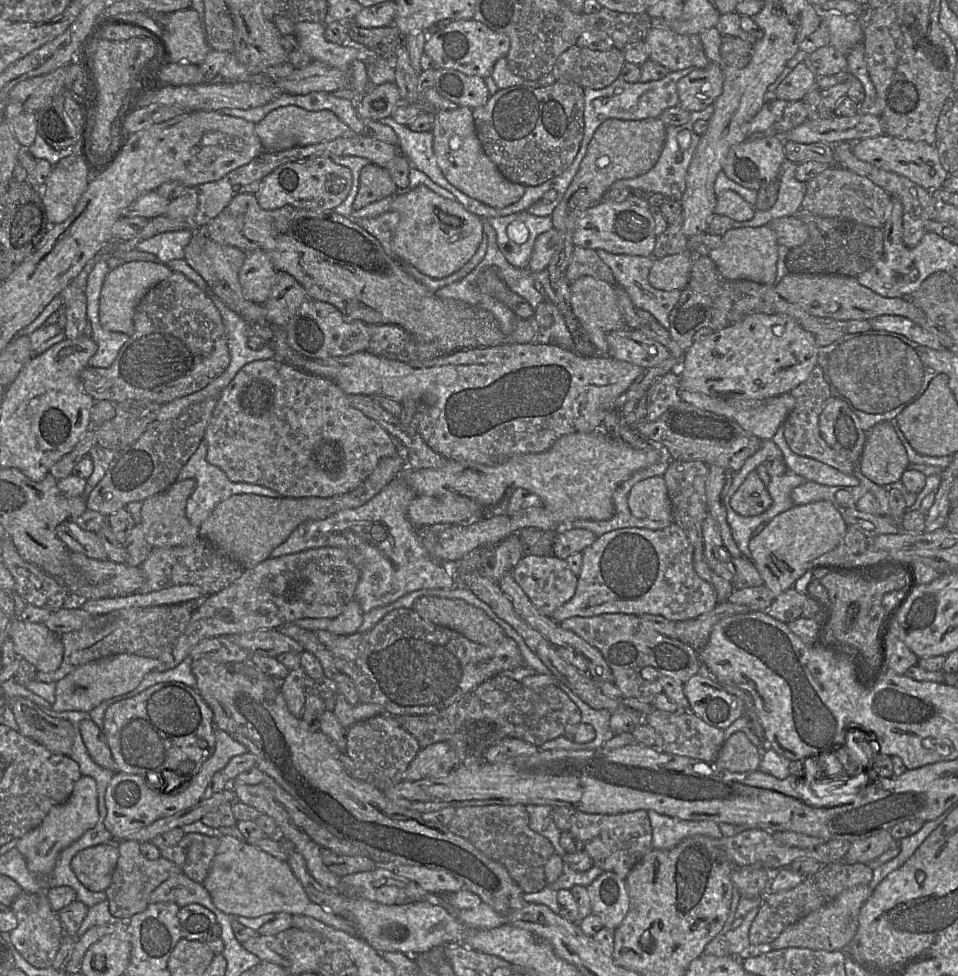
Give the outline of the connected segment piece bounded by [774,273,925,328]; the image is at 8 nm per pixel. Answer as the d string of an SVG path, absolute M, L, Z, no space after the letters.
M788 273L774 286L785 300L800 306L808 313L836 320L867 320L880 315L903 316L923 328L924 312L902 297L886 298L861 285L856 277L836 274L796 274Z

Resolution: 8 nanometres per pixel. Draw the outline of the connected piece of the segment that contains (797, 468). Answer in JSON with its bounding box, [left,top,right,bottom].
[772,425,860,486]

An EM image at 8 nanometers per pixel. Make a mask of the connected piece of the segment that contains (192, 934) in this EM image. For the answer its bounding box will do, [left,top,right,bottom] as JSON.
[178,904,217,941]

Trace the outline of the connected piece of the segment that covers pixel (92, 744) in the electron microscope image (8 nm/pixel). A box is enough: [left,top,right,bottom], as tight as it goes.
[79,718,116,773]

